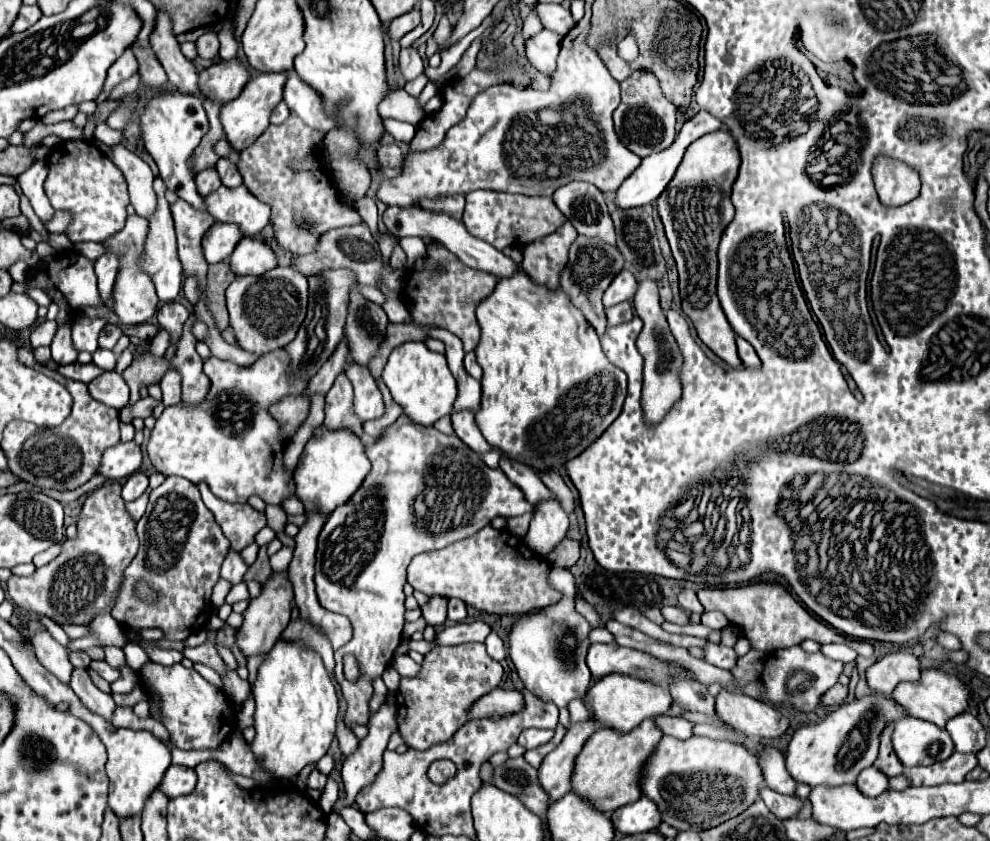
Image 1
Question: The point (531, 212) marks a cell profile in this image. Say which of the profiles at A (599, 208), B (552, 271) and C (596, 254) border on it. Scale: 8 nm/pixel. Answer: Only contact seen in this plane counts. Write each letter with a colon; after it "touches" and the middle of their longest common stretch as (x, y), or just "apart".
A: touches (558, 208)
B: touches (545, 235)
C: apart

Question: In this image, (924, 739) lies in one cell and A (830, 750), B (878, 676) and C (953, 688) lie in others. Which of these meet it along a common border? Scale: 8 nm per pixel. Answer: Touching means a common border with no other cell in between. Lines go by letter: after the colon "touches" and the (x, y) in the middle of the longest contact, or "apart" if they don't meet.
A: touches (898, 718)
B: apart
C: touches (926, 721)

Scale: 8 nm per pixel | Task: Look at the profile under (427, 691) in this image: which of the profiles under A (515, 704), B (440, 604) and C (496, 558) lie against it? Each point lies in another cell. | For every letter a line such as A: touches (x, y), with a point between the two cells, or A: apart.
A: touches (480, 699)
B: apart
C: apart

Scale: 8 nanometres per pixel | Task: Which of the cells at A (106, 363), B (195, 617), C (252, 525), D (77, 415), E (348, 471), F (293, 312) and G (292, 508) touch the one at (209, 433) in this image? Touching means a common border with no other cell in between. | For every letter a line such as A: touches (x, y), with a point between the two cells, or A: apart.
A: apart
B: touches (182, 477)
C: touches (220, 496)
D: apart
E: touches (293, 482)
F: touches (272, 350)
G: touches (285, 497)

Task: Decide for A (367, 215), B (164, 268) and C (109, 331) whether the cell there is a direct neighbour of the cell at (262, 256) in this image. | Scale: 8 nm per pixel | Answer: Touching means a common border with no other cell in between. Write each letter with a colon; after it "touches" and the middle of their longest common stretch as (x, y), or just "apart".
A: apart
B: apart
C: apart

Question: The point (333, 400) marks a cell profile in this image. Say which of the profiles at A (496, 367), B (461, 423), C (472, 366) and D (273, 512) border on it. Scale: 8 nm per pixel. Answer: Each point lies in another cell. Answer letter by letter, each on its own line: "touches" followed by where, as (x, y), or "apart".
A: apart
B: apart
C: apart
D: apart

